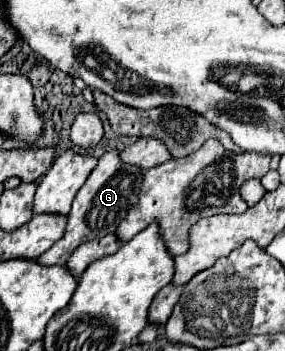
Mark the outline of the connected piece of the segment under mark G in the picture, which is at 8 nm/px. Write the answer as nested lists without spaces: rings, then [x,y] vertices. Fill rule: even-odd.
[[[107,151],[97,167],[93,169],[93,173],[89,175],[89,179],[85,181],[85,185],[77,191],[75,199],[73,199],[73,207],[71,213],[67,215],[67,227],[65,227],[65,235],[49,249],[45,251],[37,263],[51,267],[51,265],[65,265],[69,255],[85,241],[91,239],[99,239],[105,237],[109,233],[115,233],[119,221],[127,215],[127,211],[137,205],[139,199],[139,185],[143,181],[143,173],[139,173],[139,169],[135,169],[133,165],[123,165],[119,161],[119,153],[117,151]]]

